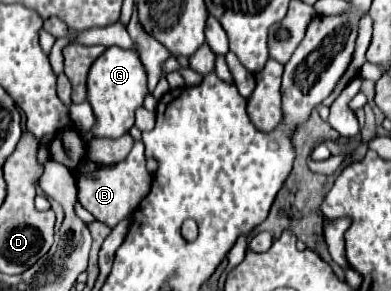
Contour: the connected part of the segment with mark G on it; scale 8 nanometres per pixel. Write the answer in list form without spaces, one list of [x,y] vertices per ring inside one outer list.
[[[119,46],[107,48],[97,62],[89,70],[87,78],[87,100],[93,106],[93,112],[97,116],[97,124],[91,132],[83,132],[85,142],[89,142],[95,136],[103,138],[119,138],[135,122],[135,110],[143,104],[145,94],[147,94],[147,74],[143,70],[143,64],[133,50],[125,50]]]

